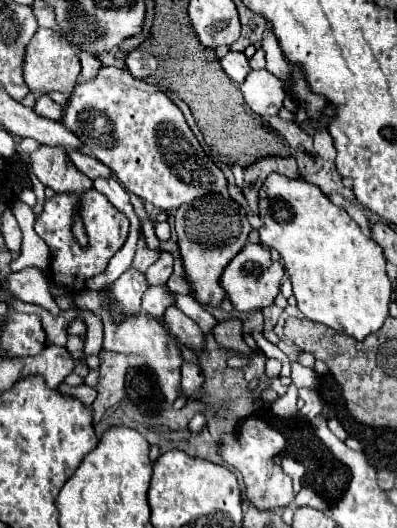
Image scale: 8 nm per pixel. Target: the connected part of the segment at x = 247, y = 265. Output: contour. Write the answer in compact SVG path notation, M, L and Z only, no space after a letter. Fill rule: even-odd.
M246 244L244 250L226 266L222 274L222 286L238 312L254 312L272 304L272 300L280 292L282 276L284 268L278 260L272 260L268 248L264 248L262 244Z

